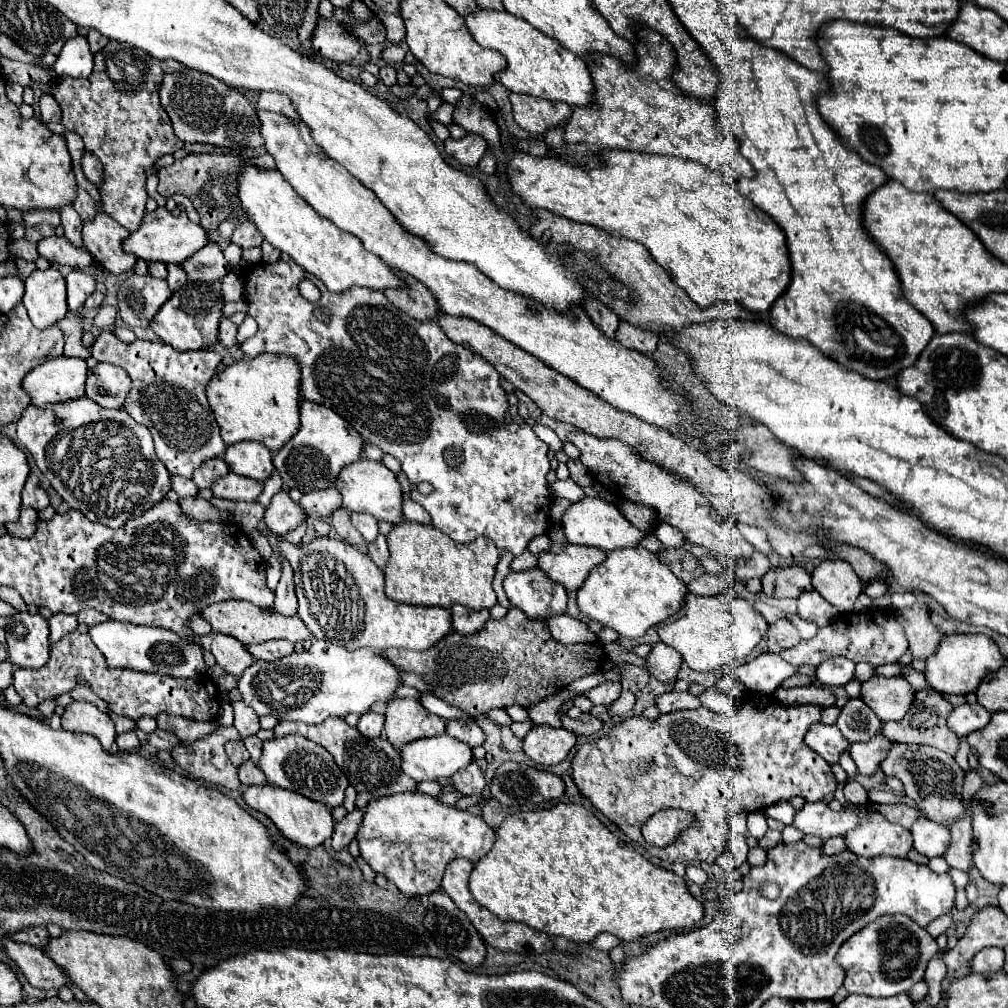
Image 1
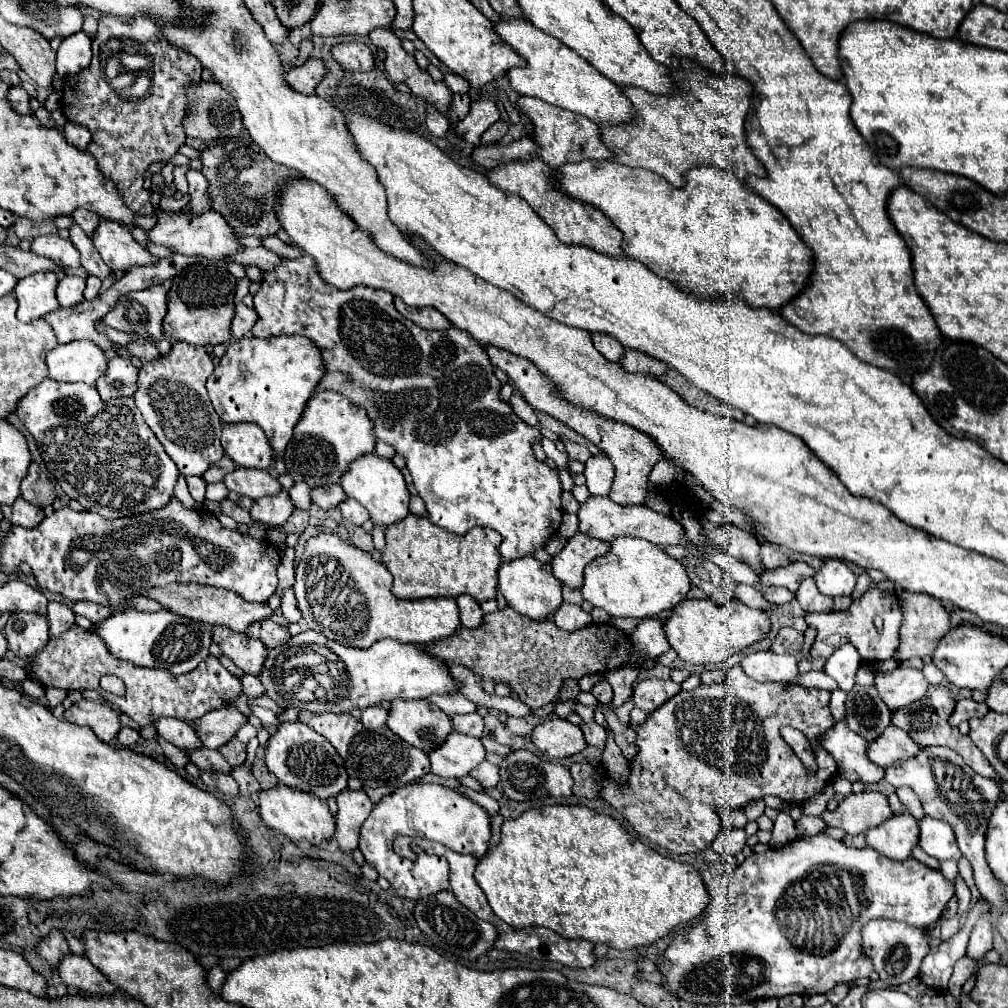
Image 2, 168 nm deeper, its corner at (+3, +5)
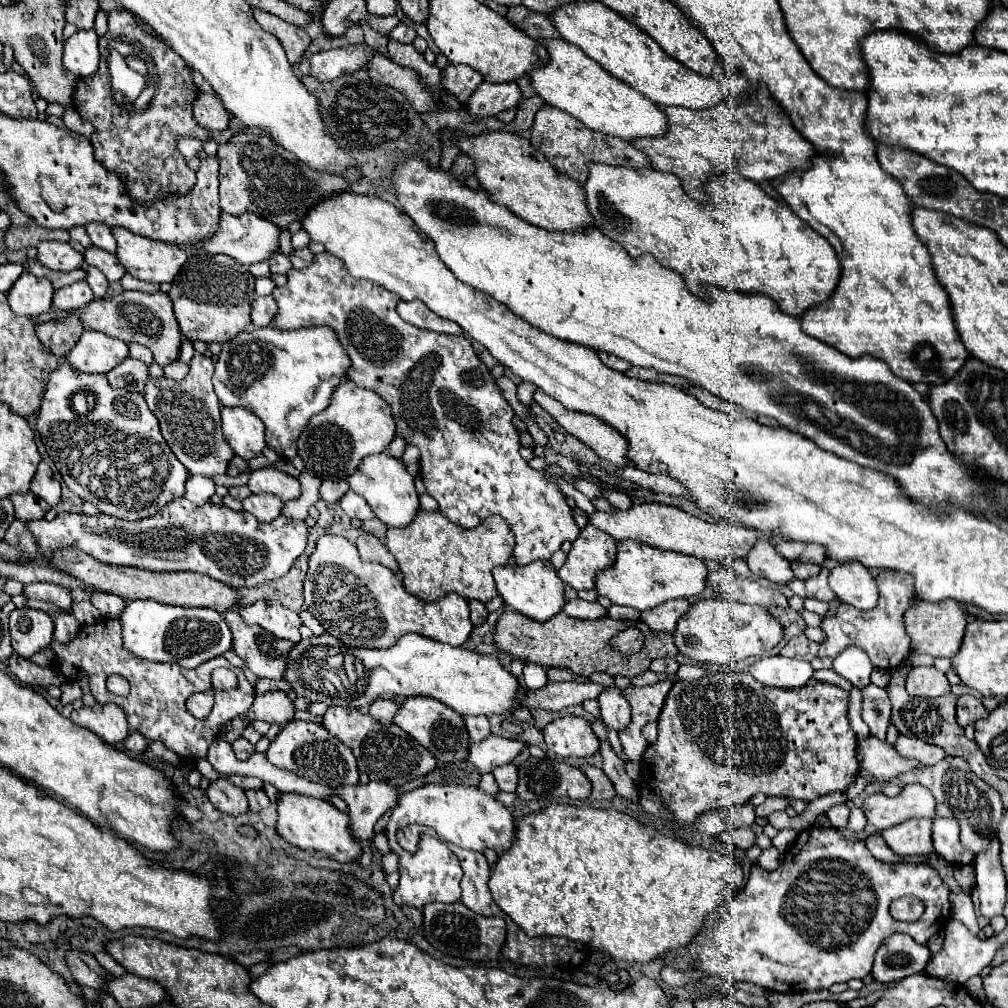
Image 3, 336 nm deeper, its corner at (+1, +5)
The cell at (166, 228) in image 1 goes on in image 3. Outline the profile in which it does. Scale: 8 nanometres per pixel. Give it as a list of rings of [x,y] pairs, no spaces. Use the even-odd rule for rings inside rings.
[[[224,212],[218,232],[214,234],[212,240],[206,240],[206,244],[202,244],[202,246],[210,254],[228,254],[242,264],[254,264],[254,262],[270,260],[270,256],[280,250],[278,236],[280,236],[280,228],[270,220],[264,220],[260,216],[254,216],[254,214],[230,216]]]

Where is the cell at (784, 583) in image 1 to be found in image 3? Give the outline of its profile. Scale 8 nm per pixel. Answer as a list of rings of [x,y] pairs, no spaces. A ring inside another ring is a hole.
[[[792,562],[792,568],[794,568],[796,578],[802,578],[802,580],[816,576],[820,572],[820,568],[816,564],[804,564],[804,562]]]

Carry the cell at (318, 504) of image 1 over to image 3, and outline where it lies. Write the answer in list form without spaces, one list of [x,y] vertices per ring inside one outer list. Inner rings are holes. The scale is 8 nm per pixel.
[[[326,480],[326,482],[322,482],[322,486],[320,486],[320,496],[322,496],[322,500],[326,500],[326,502],[330,502],[330,504],[338,502],[346,492],[348,492],[348,482],[346,482],[346,480],[340,480],[340,482]]]

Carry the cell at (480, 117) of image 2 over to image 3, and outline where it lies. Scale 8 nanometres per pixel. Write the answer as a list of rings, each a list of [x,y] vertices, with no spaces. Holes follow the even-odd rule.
[[[484,82],[468,100],[468,110],[474,116],[496,116],[506,108],[516,108],[522,98],[522,90],[516,82]]]

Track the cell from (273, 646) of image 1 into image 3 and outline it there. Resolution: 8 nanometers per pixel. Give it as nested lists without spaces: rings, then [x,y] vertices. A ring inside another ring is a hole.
[[[258,600],[250,606],[240,606],[238,614],[246,624],[258,624],[278,638],[286,638],[292,642],[300,640],[300,632],[298,632],[302,624],[300,616],[294,610],[282,606],[280,602]]]

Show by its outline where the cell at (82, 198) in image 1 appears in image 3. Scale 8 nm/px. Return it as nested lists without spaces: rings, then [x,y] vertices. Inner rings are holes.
[[[88,224],[86,232],[94,246],[98,246],[110,254],[116,254],[116,240],[114,240],[110,228],[106,228],[104,224]]]

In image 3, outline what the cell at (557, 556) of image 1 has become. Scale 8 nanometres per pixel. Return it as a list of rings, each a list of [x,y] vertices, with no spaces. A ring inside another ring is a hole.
[[[586,524],[572,542],[572,550],[558,570],[558,576],[574,590],[592,590],[596,574],[610,568],[614,562],[616,540],[592,524]]]

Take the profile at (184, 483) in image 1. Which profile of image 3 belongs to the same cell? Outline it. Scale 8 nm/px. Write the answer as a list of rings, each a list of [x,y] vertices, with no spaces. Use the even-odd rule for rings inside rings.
[[[190,476],[184,496],[194,504],[206,504],[206,500],[214,496],[214,480],[208,476]]]

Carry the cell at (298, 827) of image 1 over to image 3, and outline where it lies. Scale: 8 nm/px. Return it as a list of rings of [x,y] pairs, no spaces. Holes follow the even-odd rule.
[[[280,794],[278,798],[278,834],[304,850],[320,850],[338,862],[354,862],[362,856],[362,844],[350,832],[350,816],[340,812],[334,804],[304,794]]]

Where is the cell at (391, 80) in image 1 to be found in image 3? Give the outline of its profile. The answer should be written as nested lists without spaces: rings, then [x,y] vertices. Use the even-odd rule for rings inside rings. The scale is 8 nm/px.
[[[402,23],[400,24],[401,25],[395,27],[393,31],[389,34],[389,38],[395,39],[405,44],[411,44],[417,36],[417,33],[412,28],[406,25],[402,25]]]

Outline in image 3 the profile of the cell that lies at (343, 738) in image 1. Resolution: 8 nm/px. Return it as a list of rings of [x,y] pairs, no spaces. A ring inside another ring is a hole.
[[[330,706],[324,714],[324,722],[326,730],[330,730],[338,740],[342,740],[344,744],[348,744],[358,760],[358,768],[370,776],[370,780],[386,780],[388,784],[406,784],[412,782],[418,776],[426,776],[430,770],[436,768],[436,758],[432,752],[428,752],[424,746],[420,746],[412,736],[408,736],[402,728],[398,728],[396,724],[378,724],[374,718],[370,718],[368,714],[362,714],[358,708],[342,708],[342,706]]]

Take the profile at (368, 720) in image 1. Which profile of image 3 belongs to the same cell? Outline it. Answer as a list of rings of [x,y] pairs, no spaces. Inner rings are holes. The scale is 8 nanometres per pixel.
[[[374,700],[374,704],[370,704],[370,716],[382,724],[392,722],[396,712],[398,704],[394,700]]]

